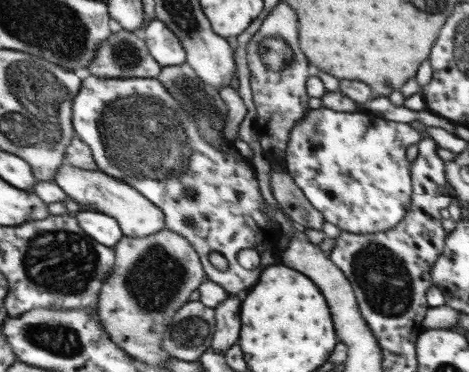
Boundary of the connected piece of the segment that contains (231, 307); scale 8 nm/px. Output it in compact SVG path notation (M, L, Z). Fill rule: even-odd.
M227 294L225 303L216 308L216 329L211 345L219 351L228 350L239 333L239 297Z

